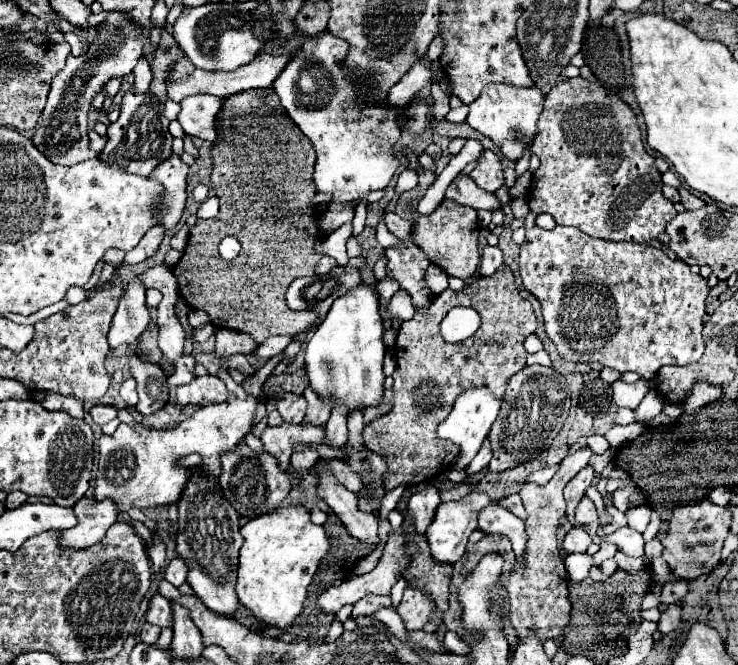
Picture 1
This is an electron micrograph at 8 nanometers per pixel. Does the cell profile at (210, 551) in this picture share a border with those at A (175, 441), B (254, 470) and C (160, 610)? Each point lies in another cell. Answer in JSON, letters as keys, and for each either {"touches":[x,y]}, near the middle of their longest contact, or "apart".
{"A":{"touches":[189,472]},"B":{"touches":[226,498]},"C":"apart"}

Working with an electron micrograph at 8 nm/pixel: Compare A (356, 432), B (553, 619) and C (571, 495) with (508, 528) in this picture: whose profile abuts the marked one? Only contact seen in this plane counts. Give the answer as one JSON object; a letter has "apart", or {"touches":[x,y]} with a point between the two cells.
{"A":"apart","B":{"touches":[525,539]},"C":"apart"}

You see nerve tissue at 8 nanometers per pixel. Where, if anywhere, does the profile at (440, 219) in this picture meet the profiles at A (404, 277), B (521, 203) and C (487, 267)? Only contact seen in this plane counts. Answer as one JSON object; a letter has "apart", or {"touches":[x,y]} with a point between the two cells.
{"A":{"touches":[422,250]},"B":"apart","C":{"touches":[479,261]}}

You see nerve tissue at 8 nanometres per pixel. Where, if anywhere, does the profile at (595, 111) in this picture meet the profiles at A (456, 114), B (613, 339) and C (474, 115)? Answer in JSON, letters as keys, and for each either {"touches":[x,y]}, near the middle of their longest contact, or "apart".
{"A":"apart","B":{"touches":[600,238]},"C":{"touches":[538,119]}}

